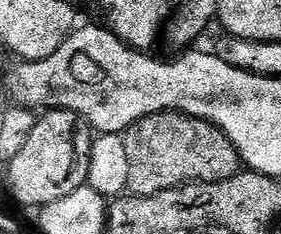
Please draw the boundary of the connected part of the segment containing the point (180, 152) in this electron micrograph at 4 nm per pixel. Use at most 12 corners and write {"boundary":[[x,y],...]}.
{"boundary":[[161,112],[128,127],[137,197],[241,169],[222,130]]}

